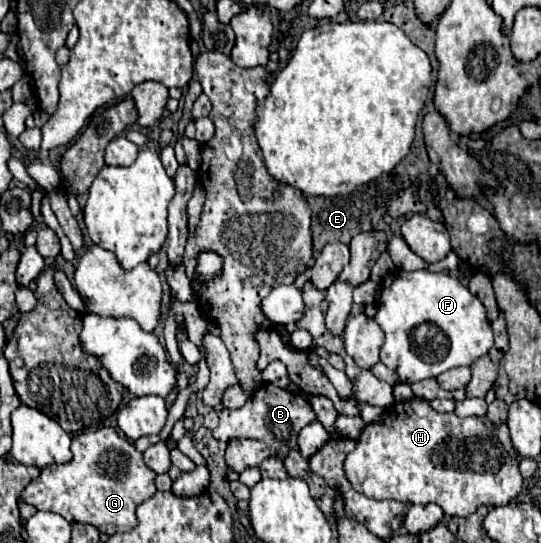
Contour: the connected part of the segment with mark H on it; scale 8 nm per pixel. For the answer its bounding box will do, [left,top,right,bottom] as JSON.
[343,398,523,518]

